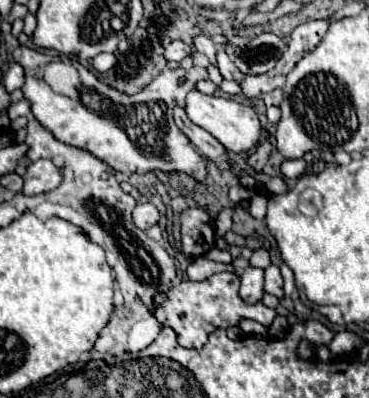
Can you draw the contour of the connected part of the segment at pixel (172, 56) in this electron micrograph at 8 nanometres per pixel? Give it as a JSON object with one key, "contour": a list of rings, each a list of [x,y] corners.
{"contour":[[[172,41],[168,47],[166,47],[166,51],[164,51],[164,57],[168,59],[168,61],[182,61],[184,57],[188,57],[188,55],[192,55],[192,47],[190,45],[186,45],[184,41]]]}

